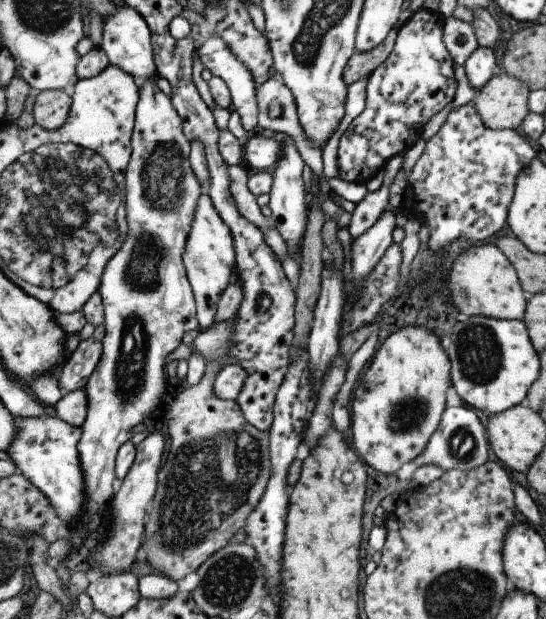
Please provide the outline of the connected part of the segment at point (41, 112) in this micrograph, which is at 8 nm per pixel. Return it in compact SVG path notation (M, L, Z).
M41 91L32 110L35 122L49 130L60 129L72 112L74 98L69 91Z

